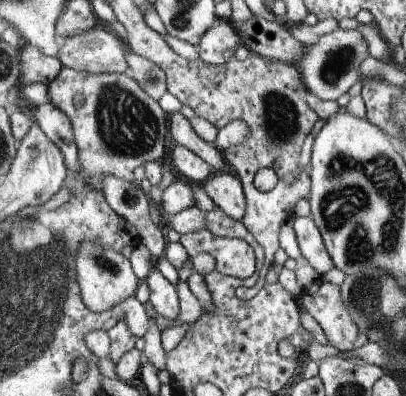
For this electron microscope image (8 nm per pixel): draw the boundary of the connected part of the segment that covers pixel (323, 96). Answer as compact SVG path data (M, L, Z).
M340 27L323 36L316 45L307 47L306 55L296 66L301 70L306 86L311 94L321 100L337 100L348 92L348 88L357 80L359 63L368 55L367 44L357 30L343 30Z

